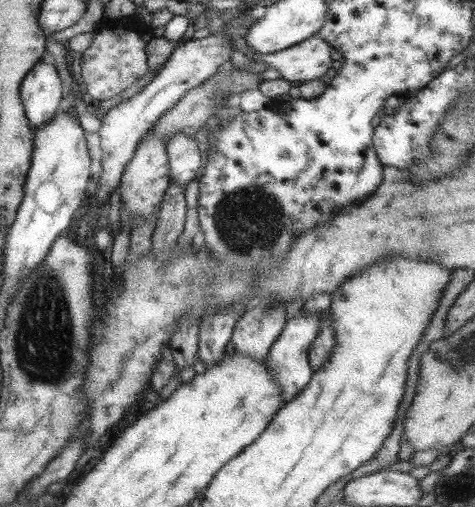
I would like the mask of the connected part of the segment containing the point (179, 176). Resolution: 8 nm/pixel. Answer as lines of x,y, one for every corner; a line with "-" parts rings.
174,134
172,138
168,138
165,148
170,168
169,180
174,184
180,184
180,188
184,189
185,185
199,174
200,152
196,142
193,136

